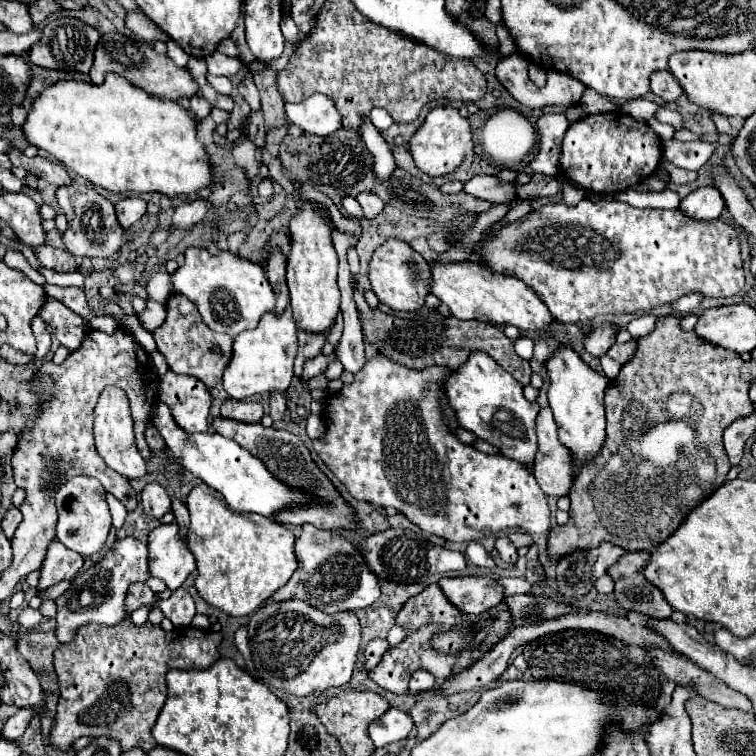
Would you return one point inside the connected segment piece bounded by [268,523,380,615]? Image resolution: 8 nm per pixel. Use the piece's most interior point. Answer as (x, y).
(332, 576)

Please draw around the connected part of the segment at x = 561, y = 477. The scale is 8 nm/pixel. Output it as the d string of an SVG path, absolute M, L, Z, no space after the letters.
M550 407L540 409L536 417L536 431L538 431L540 449L532 473L546 495L554 495L554 497L568 495L576 475L576 467L572 455L566 451L566 445L562 445L562 441L558 439L558 431Z

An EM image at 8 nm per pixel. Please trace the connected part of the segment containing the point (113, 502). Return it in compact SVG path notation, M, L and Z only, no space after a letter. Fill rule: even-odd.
M106 492L106 499L112 515L112 525L116 529L120 529L124 525L128 512L122 503L118 501L118 499L116 499L112 494Z

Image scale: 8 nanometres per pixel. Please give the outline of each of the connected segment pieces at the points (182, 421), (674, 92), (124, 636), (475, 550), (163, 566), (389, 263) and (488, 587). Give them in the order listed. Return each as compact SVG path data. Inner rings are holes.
M168 371L160 379L158 397L172 411L176 423L188 433L206 433L212 397L204 383L190 375L178 375Z
M670 71L654 73L650 79L650 87L652 87L652 93L662 97L664 101L676 101L684 93L680 83L674 79L674 75L670 75Z
M134 583L126 595L126 619L124 621L112 627L96 625L96 623L84 625L76 631L76 639L72 643L60 645L54 651L54 671L60 683L60 701L56 707L56 717L54 717L54 725L50 729L48 741L56 751L66 753L78 737L108 735L112 739L118 739L124 751L142 749L148 753L150 749L158 745L150 731L166 701L166 673L170 669L186 669L186 671L208 669L214 661L220 659L218 645L222 643L222 633L204 631L196 627L176 627L172 633L166 633L160 625L144 623L138 627L130 621L130 613L134 609L138 609L144 603L154 603L154 601L158 601L156 593L148 585Z
M475 541L468 544L466 549L466 557L476 566L485 567L488 569L494 569L496 567L495 562L491 556L485 552L484 547Z
M160 525L150 533L150 575L166 583L170 591L178 589L196 569L190 549L178 539L178 525Z
M388 239L382 247L378 247L368 263L368 277L372 283L372 291L378 295L382 303L396 311L416 311L424 305L424 297L430 293L430 271L424 263L422 255L416 253L408 243L398 239Z
M444 577L440 587L468 615L480 615L504 601L504 587L490 577Z

